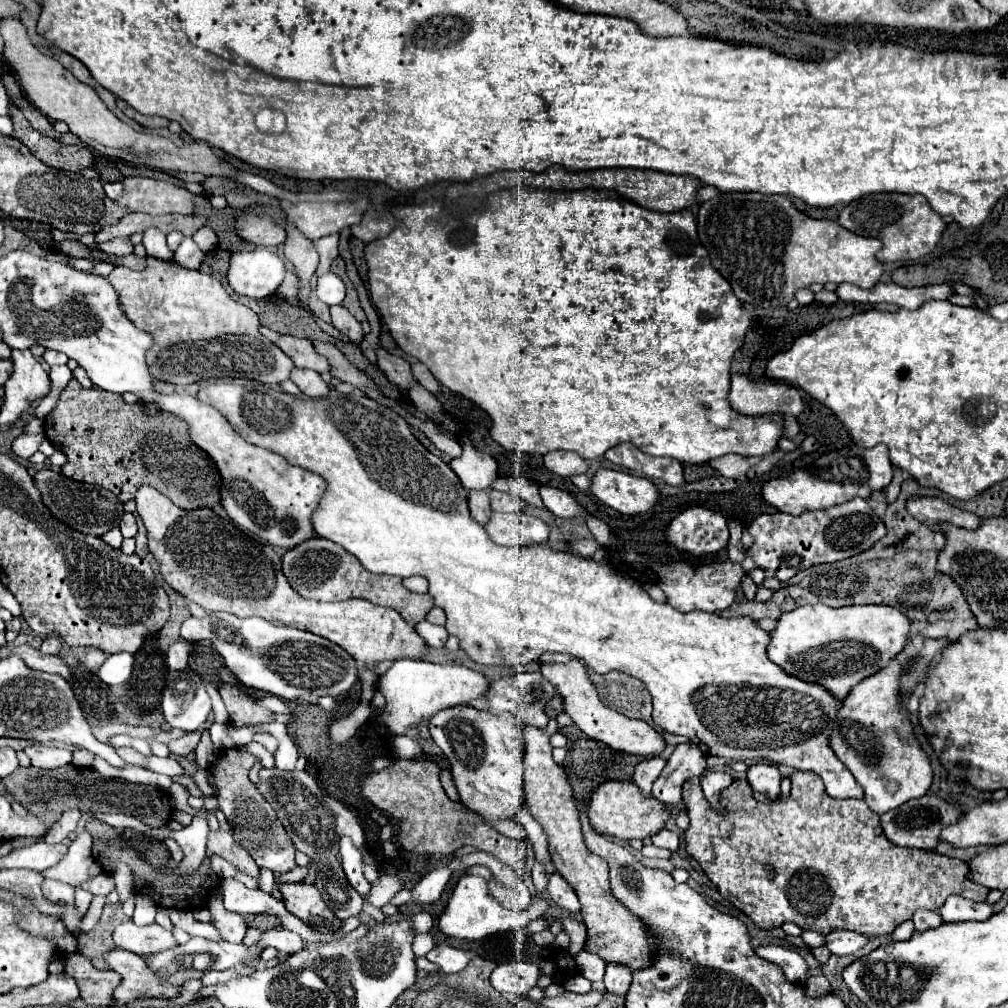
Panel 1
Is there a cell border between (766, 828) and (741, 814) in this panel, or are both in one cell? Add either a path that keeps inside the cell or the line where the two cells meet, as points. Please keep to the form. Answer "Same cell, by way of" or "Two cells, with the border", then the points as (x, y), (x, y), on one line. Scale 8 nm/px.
Same cell, by way of (753, 825)

